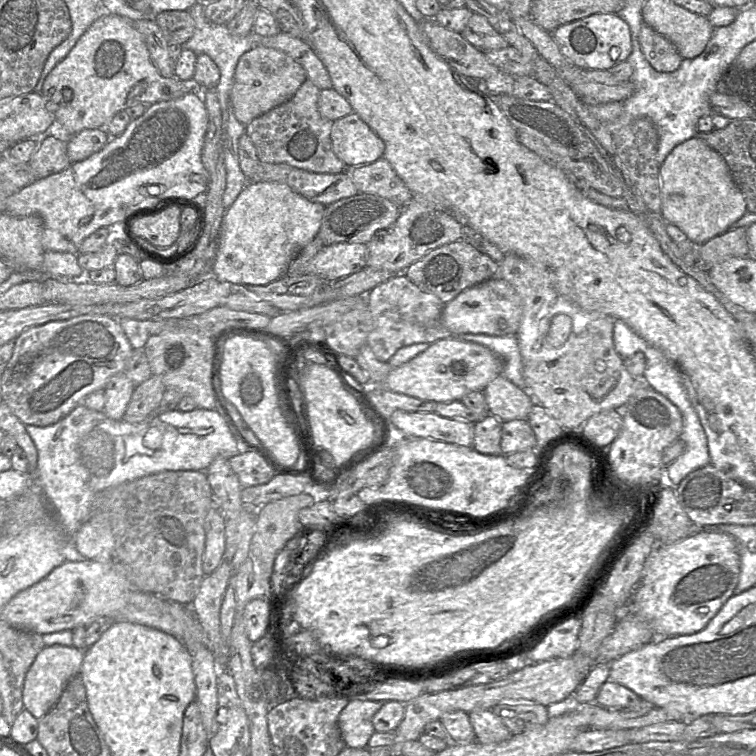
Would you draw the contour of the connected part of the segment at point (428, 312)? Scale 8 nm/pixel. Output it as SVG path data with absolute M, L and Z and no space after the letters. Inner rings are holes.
M403 273L395 274L367 294L367 307L374 319L374 329L369 333L366 344L379 361L388 362L402 347L417 343L432 344L452 337L441 322L444 305L434 294L420 290Z

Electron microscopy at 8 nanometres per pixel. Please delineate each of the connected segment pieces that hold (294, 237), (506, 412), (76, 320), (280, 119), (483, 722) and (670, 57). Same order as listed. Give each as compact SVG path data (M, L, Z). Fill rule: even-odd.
M247 183L225 212L212 276L236 285L266 285L283 277L296 255L317 236L325 208L284 183Z
M499 375L482 391L488 406L488 414L501 422L526 420L534 405L528 391L521 389Z
M86 314L30 327L14 340L13 354L1 377L2 402L25 425L52 425L81 405L86 396L104 390L113 376L124 372L133 351L119 320L110 315Z
M306 79L292 98L256 117L245 126L244 133L253 142L261 162L285 163L309 172L324 174L337 174L346 170L346 165L333 152L333 121L323 117L318 110L320 91Z
M491 710L473 711L468 715L476 740L480 743L499 743L509 739L512 735Z
M645 23L639 32L639 43L645 58L656 71L669 73L680 67L683 58L675 45Z

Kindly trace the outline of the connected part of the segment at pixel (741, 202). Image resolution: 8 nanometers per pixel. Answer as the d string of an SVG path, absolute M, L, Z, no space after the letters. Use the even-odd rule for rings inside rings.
M692 137L673 148L660 165L661 217L676 225L695 244L723 234L746 212L746 202L731 176L725 160L703 140Z

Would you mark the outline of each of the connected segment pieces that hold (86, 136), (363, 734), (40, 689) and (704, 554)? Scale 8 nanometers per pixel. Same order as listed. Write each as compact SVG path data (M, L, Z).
M85 129L72 135L67 141L67 155L71 163L76 163L99 152L109 142L105 129Z
M351 699L338 717L338 726L346 747L366 748L375 732L372 718L387 701Z
M55 644L45 646L29 668L23 686L23 705L38 720L43 718L59 700L71 678L80 673L84 651L74 646Z
M701 530L670 545L657 545L654 538L654 549L646 559L640 582L632 594L631 608L649 624L658 638L695 634L704 629L734 595L739 574L739 548L735 538L729 534Z

